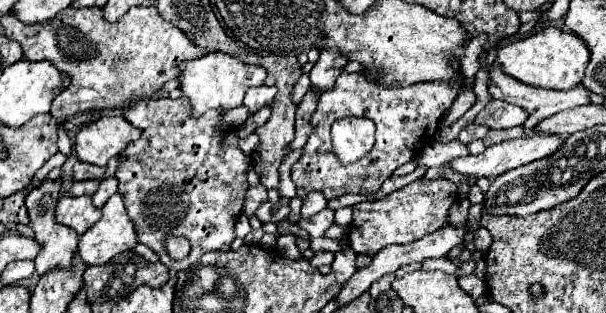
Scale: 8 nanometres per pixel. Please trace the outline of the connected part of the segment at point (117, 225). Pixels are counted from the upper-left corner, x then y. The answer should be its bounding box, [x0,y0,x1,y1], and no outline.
[78,194,136,266]

